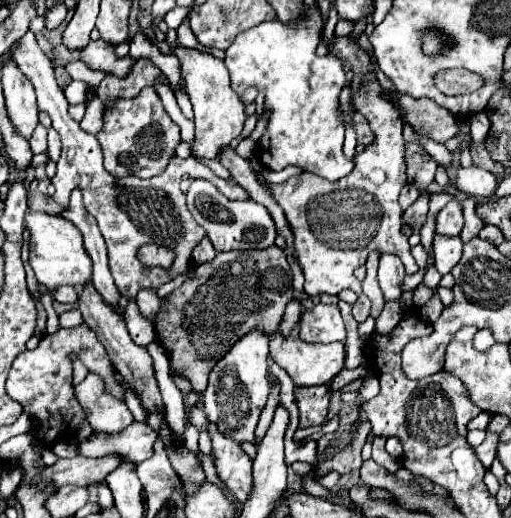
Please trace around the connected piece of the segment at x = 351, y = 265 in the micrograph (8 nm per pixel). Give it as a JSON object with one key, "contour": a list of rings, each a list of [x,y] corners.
{"contour":[[[365,75],[361,79],[361,89],[357,93],[351,93],[353,97],[353,107],[357,107],[357,111],[361,115],[365,115],[365,119],[369,121],[371,133],[373,133],[373,143],[365,147],[363,153],[355,155],[355,167],[353,171],[343,177],[337,183],[331,183],[327,179],[321,179],[319,175],[313,175],[309,171],[291,177],[285,183],[269,183],[263,177],[263,165],[259,161],[249,161],[251,169],[257,175],[257,181],[261,185],[265,185],[269,189],[269,193],[275,197],[275,201],[279,203],[279,207],[283,209],[289,229],[293,233],[293,245],[295,245],[295,255],[297,261],[305,273],[305,293],[307,295],[337,295],[343,289],[353,289],[357,295],[361,293],[361,285],[357,285],[357,277],[353,275],[353,269],[363,265],[369,251],[379,251],[379,253],[395,253],[403,265],[407,275],[413,275],[419,271],[413,255],[411,255],[411,247],[407,237],[401,233],[401,215],[403,209],[399,205],[399,191],[401,187],[407,183],[407,173],[405,173],[405,139],[401,135],[401,115],[395,109],[395,105],[385,99],[381,85],[377,83],[375,75]]]}

